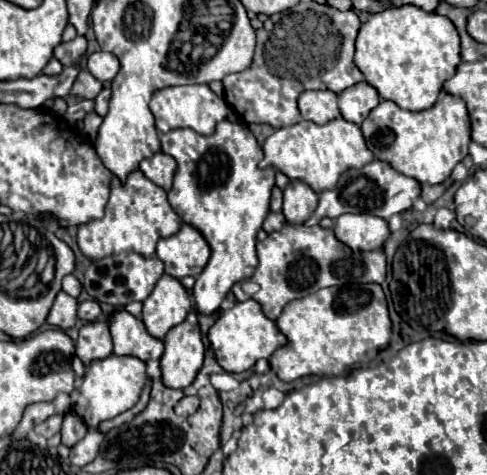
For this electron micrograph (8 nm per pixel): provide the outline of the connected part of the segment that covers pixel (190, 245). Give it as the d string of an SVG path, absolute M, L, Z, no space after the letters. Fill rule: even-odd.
M184 223L176 235L158 241L156 257L164 263L166 275L172 275L176 279L182 279L186 275L198 277L208 263L210 249L202 233Z

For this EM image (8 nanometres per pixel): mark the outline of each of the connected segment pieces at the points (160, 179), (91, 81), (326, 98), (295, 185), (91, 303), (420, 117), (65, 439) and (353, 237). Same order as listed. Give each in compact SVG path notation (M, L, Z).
M158 151L154 153L152 157L148 159L142 159L140 161L140 169L144 171L144 175L156 183L158 187L162 187L164 191L168 191L172 187L172 179L174 179L174 173L176 173L176 159Z
M80 71L72 89L70 89L70 95L78 97L78 99L94 99L102 89L102 83L96 81L96 77L92 77L90 71Z
M304 91L298 99L298 107L304 119L324 125L336 117L340 117L336 95L332 91Z
M290 181L284 189L284 207L282 213L288 223L300 225L304 223L316 209L318 195L302 181Z
M88 299L88 301L80 303L80 307L78 307L78 317L80 317L82 321L86 321L86 323L94 323L94 321L100 321L102 309L100 309L100 305L98 305L94 299Z
M440 93L438 101L424 111L404 111L394 101L380 101L378 107L360 125L366 147L374 159L388 163L396 171L414 177L422 185L438 185L446 181L466 155L470 145L470 121L464 101L448 93Z
M70 413L70 415L64 417L64 423L62 423L62 431L60 431L60 435L62 435L62 443L64 443L66 447L76 445L86 433L88 433L88 427L86 427L86 423L84 423L78 415Z
M370 213L340 215L336 219L334 233L344 245L348 245L350 249L360 249L360 251L382 249L382 245L386 243L390 235L388 223L382 217L376 217Z

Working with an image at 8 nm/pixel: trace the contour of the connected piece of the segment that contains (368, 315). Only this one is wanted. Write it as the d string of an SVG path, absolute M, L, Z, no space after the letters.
M378 283L368 285L354 285L354 287L328 287L320 289L314 295L308 295L304 299L290 301L282 315L276 321L278 329L288 337L288 343L280 347L272 357L269 358L270 367L276 371L276 375L282 381L294 381L298 377L310 375L342 375L346 367L354 363L368 363L372 361L378 351L388 347L390 335L392 335L392 323L388 315L388 305L384 291Z

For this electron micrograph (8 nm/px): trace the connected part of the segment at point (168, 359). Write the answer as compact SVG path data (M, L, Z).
M184 321L168 331L164 337L164 353L160 357L162 383L170 389L184 389L196 379L202 359L204 345L200 327L194 321Z

